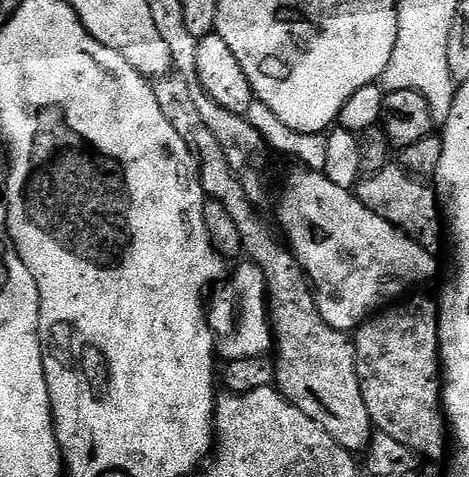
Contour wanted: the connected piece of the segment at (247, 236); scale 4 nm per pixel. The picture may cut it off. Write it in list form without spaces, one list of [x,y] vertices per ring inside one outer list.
[[[169,73],[157,80],[153,89],[156,101],[160,104],[160,113],[164,113],[168,125],[180,133],[180,141],[188,145],[196,160],[202,192],[207,200],[224,205],[228,217],[232,217],[236,223],[245,258],[259,267],[262,276],[266,278],[272,320],[273,386],[292,406],[300,409],[304,417],[320,425],[320,429],[324,429],[324,433],[328,433],[328,437],[332,437],[332,441],[339,443],[345,451],[365,452],[370,443],[372,424],[358,380],[353,338],[324,321],[305,276],[286,258],[283,244],[278,244],[254,216],[255,208],[246,198],[237,176],[228,165],[220,143],[216,137],[212,137],[201,120],[185,81],[177,73]]]

